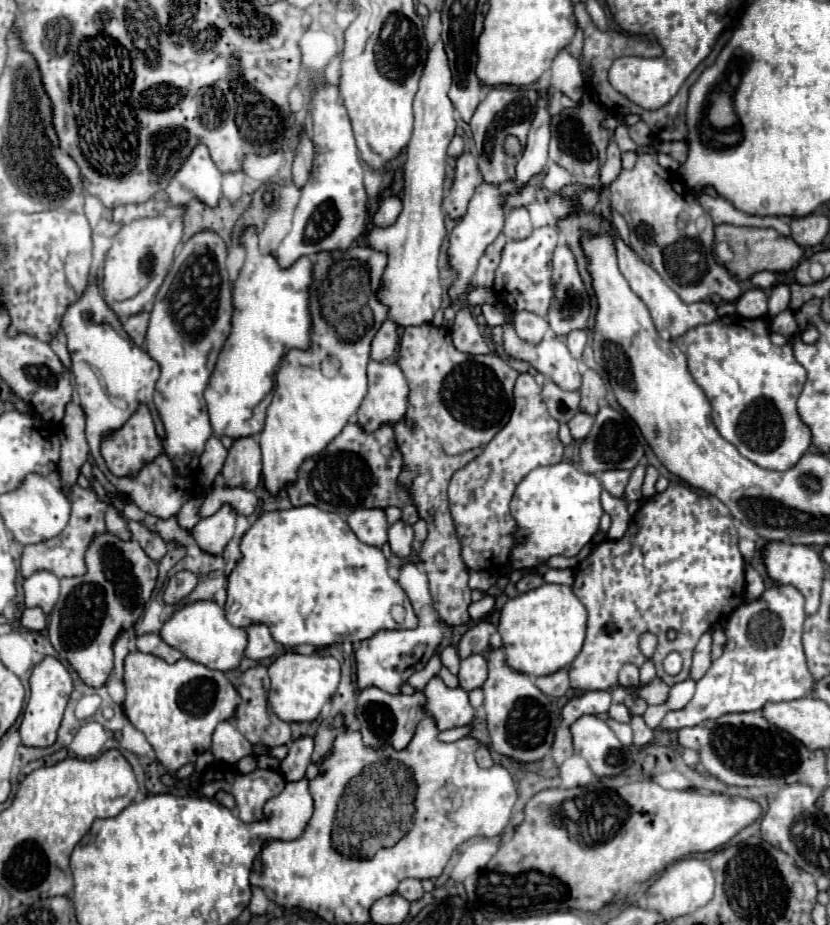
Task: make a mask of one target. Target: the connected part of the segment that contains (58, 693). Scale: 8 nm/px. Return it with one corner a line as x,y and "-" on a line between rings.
47,656
33,668
29,684
31,684
31,696
29,696
27,708
23,712
23,722
19,726
21,744
31,746
31,748
47,748
47,746
55,744
55,740
57,740
57,730
59,730
63,712
65,712
67,700
73,692
73,682
71,682
67,668
57,658

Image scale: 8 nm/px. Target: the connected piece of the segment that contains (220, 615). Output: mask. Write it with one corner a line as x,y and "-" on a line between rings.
195,602
179,608
171,620
163,624
161,638
183,652
185,658
221,672
235,670
241,664
247,646
247,632
243,628
233,628
225,618
225,610
217,602

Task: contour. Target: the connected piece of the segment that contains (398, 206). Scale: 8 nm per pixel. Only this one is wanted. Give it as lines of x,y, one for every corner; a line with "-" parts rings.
399,196
385,198
381,202
381,206
379,206
379,212
373,218
375,226
389,226
389,224
393,224
397,220
397,216
399,216
401,210
403,210
403,204
401,204

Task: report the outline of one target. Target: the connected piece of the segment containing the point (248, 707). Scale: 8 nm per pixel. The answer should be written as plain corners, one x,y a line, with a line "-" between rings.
255,666
233,680
233,686
241,694
241,704
235,712
235,724
237,730
253,744
261,744
267,748
285,746
291,742
291,728
289,724
283,724
283,728
275,728
275,732
271,730
267,696
263,688
265,676
267,668

